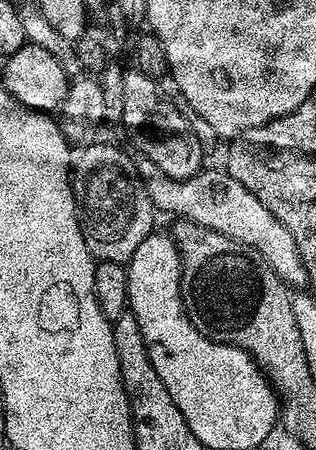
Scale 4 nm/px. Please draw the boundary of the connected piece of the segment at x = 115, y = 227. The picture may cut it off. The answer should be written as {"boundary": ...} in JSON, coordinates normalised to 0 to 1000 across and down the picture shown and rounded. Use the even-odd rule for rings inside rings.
{"boundary":[[[310,313],[266,329],[225,371],[256,516],[275,553],[307,580],[405,587],[427,553],[440,553],[453,533],[491,513],[484,449],[465,438],[459,407],[434,389],[424,347],[399,336]]]}

